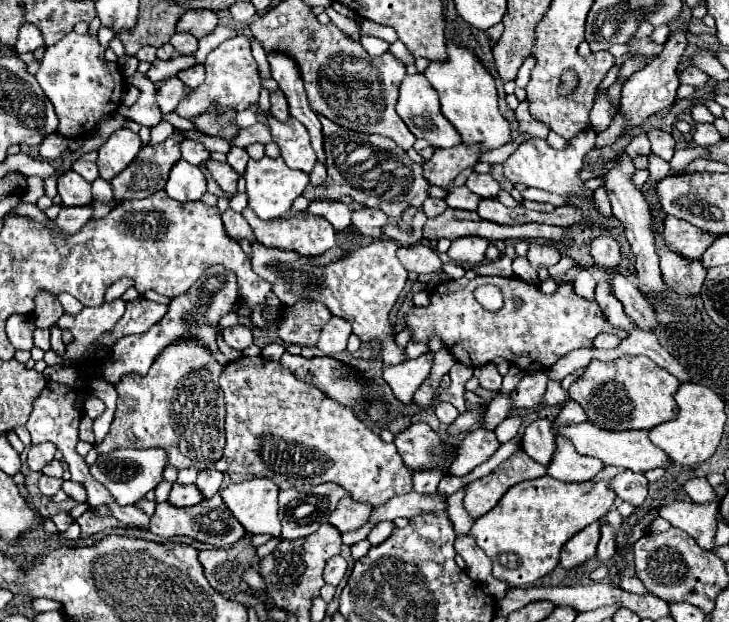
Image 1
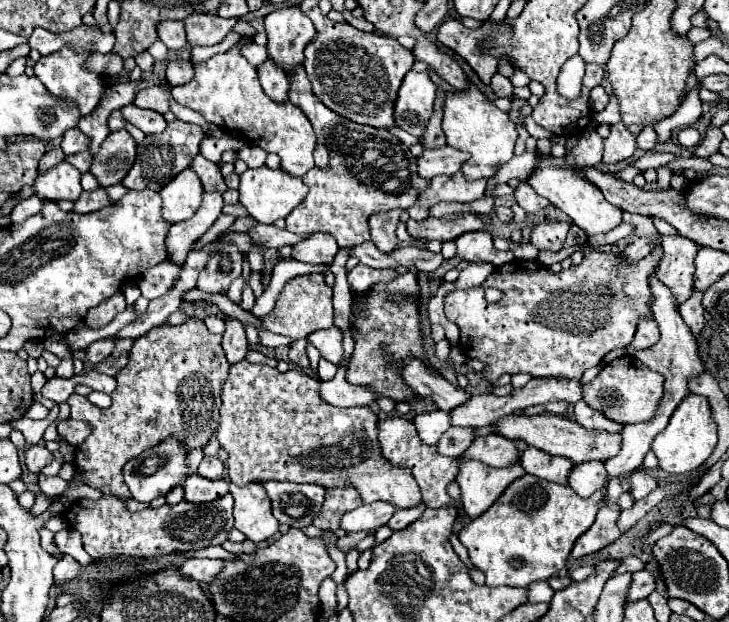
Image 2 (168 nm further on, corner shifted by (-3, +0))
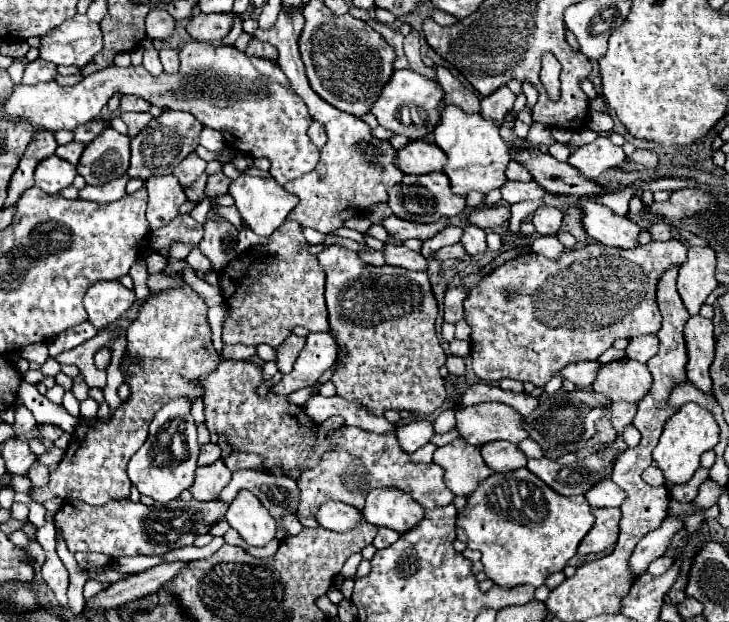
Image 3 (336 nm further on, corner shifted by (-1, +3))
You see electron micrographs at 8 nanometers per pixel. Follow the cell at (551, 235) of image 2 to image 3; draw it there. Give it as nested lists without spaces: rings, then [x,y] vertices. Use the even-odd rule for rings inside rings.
[[[539,207],[533,213],[533,225],[535,231],[541,235],[557,235],[561,231],[561,221],[563,221],[563,213],[555,207]]]

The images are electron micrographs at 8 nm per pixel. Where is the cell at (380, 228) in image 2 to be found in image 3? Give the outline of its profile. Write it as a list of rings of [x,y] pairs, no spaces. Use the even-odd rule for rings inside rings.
[[[387,241],[383,247],[383,257],[385,257],[387,265],[397,265],[397,267],[411,269],[411,271],[425,271],[427,269],[427,259],[421,253],[407,249],[405,245],[393,245]]]

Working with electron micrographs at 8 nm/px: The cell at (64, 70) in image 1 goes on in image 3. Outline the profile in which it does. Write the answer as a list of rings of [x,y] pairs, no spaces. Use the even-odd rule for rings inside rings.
[[[39,57],[31,63],[27,63],[23,83],[35,85],[35,83],[41,83],[41,81],[53,81],[53,77],[57,77],[57,65]]]

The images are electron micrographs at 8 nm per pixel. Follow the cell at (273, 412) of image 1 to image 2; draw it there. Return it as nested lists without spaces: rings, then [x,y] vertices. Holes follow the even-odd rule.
[[[241,360],[233,364],[229,370],[229,378],[223,384],[221,392],[221,408],[219,408],[219,424],[217,424],[217,440],[221,448],[229,454],[229,480],[237,486],[245,486],[249,482],[261,480],[287,480],[287,482],[305,482],[319,486],[343,486],[347,480],[359,490],[365,504],[373,502],[389,502],[395,508],[413,508],[421,504],[421,492],[415,484],[411,472],[403,472],[403,468],[391,468],[387,460],[381,460],[381,448],[377,440],[377,416],[365,408],[337,408],[327,404],[319,396],[319,380],[303,374],[293,368],[281,374],[277,368],[267,364],[251,364]]]

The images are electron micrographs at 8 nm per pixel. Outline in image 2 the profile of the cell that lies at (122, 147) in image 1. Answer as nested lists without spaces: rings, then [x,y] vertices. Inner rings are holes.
[[[127,130],[109,132],[99,152],[93,156],[89,172],[97,178],[101,188],[119,184],[131,170],[135,154],[137,154],[137,144]]]

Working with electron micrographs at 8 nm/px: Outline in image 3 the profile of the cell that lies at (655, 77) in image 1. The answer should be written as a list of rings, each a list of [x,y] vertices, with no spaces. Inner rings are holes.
[[[609,135],[597,137],[593,143],[573,149],[571,157],[567,159],[569,165],[577,167],[585,177],[597,179],[603,171],[621,165],[625,161],[625,151],[619,145],[613,145]]]

